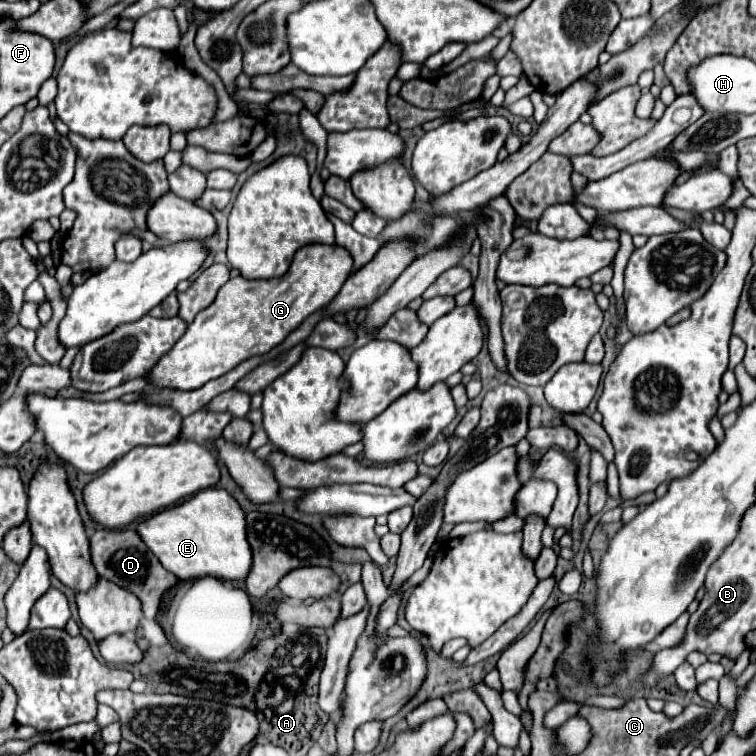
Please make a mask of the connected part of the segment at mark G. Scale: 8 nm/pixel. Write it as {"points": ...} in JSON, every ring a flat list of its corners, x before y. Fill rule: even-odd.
{"points":[[315,243,301,247,289,271,277,279,231,279,219,289,215,301,197,313,171,353,161,359,161,365,149,371,151,383,157,387,195,389,231,371,241,361,271,351,311,313,323,309,339,293,351,271,353,257,345,247]]}

